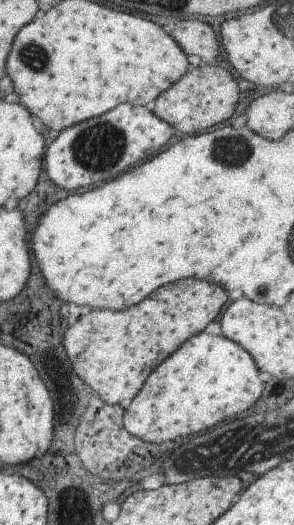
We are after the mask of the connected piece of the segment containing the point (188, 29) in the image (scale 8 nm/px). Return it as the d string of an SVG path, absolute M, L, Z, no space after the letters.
M179 20L169 34L187 56L199 56L202 64L211 65L215 62L219 46L213 30L207 24L197 20Z

